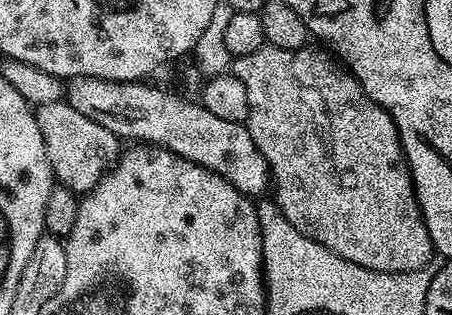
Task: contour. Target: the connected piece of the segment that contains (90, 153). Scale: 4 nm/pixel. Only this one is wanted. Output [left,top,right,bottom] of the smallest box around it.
[36,101,120,196]

